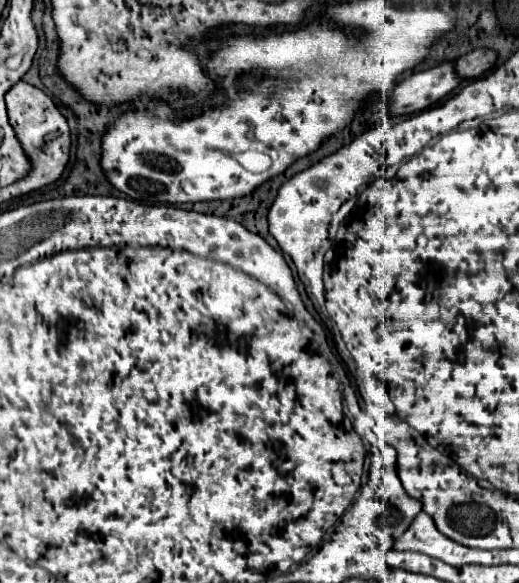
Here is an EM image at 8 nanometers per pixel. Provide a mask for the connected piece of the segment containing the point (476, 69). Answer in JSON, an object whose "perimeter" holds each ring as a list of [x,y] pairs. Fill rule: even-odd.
{"perimeter":[[[476,49],[454,61],[454,69],[462,79],[476,79],[492,69],[496,63],[496,53],[490,49]]]}

